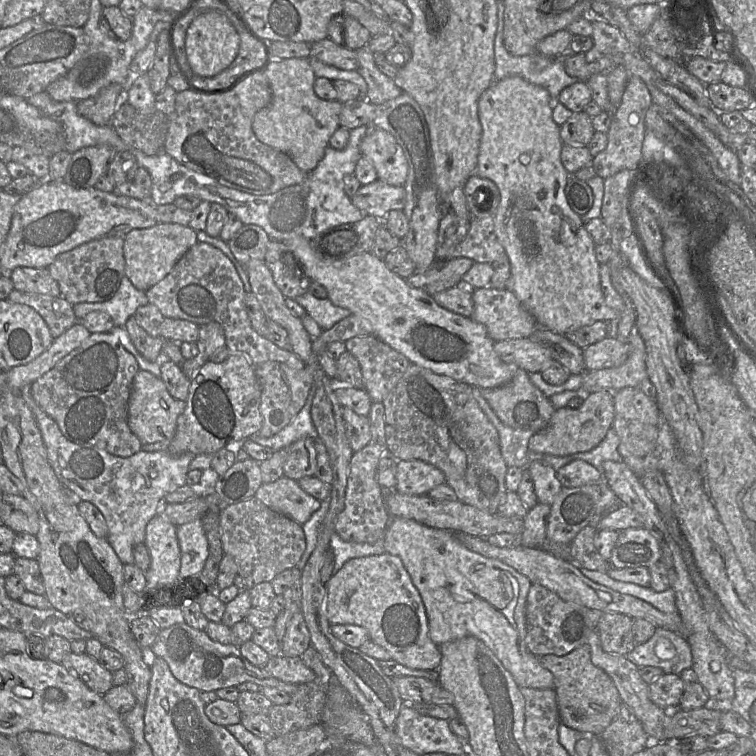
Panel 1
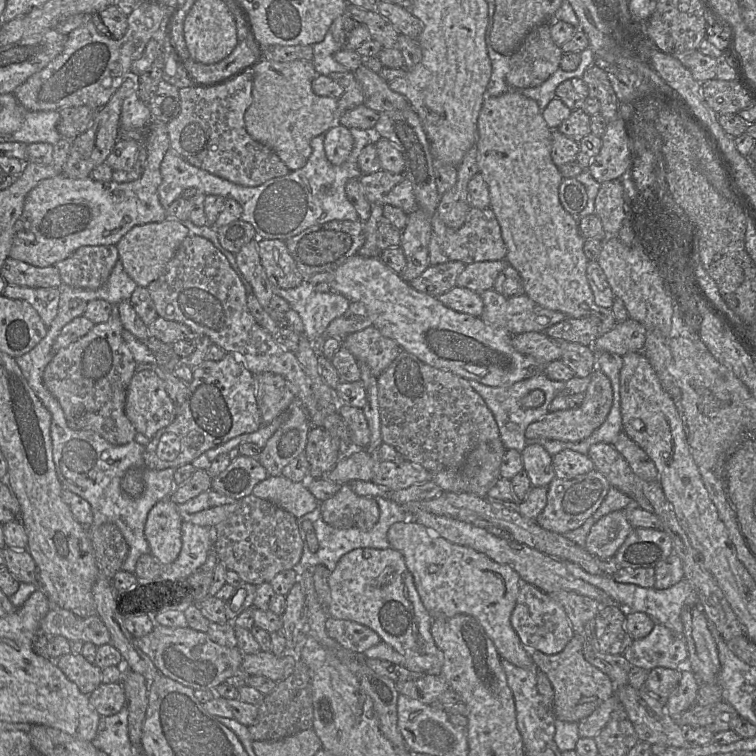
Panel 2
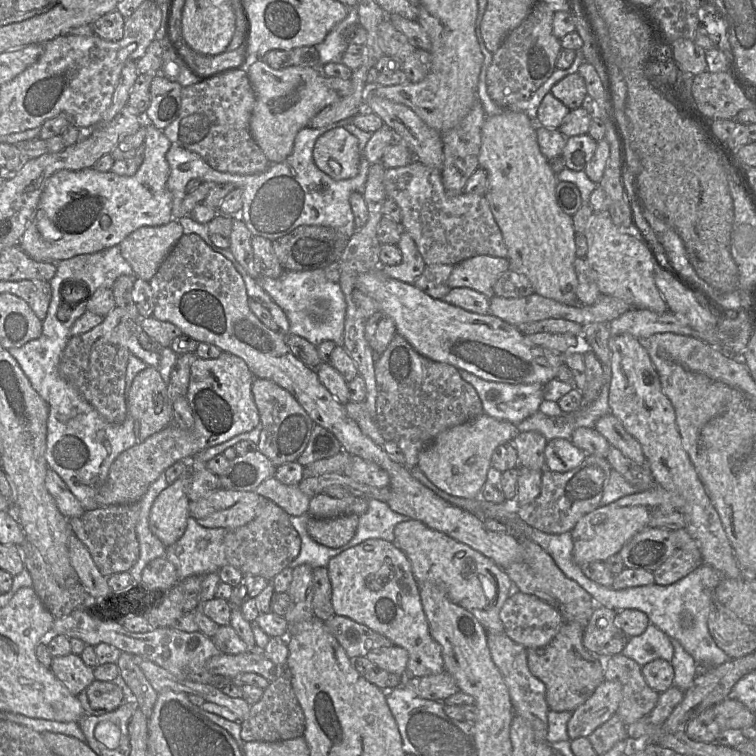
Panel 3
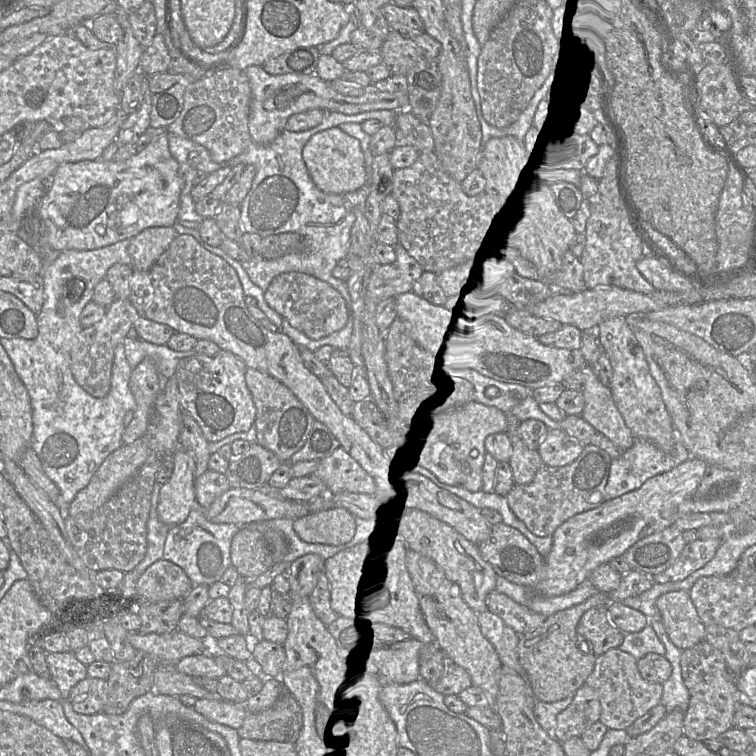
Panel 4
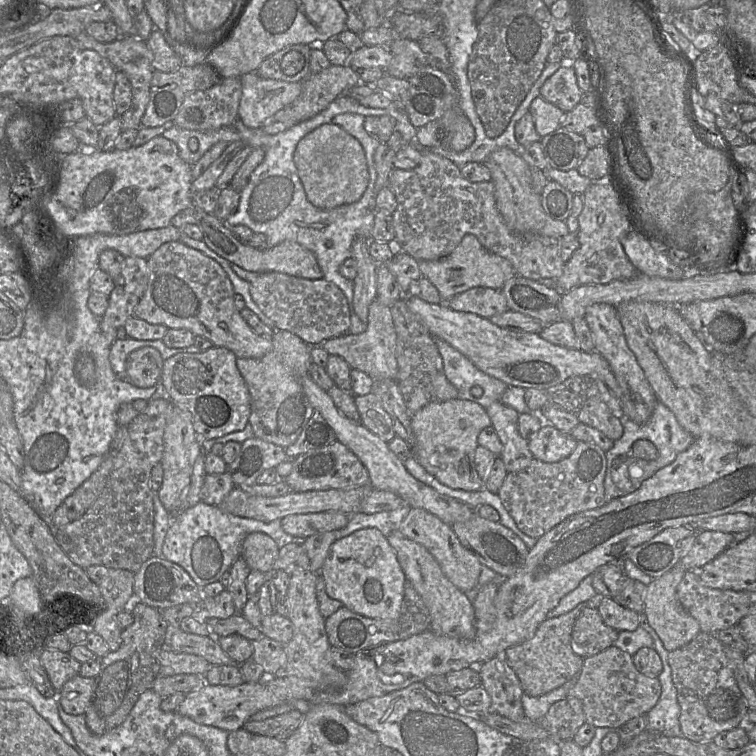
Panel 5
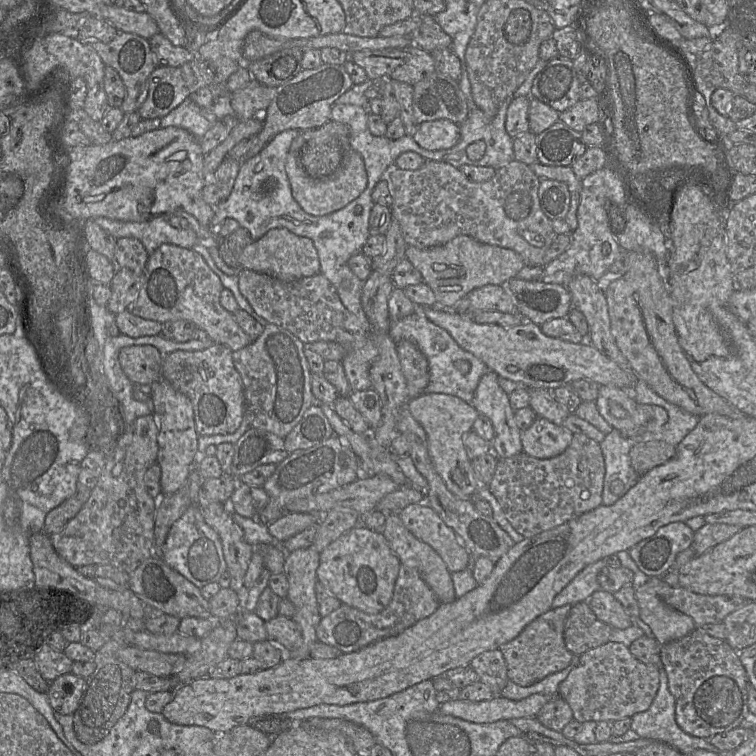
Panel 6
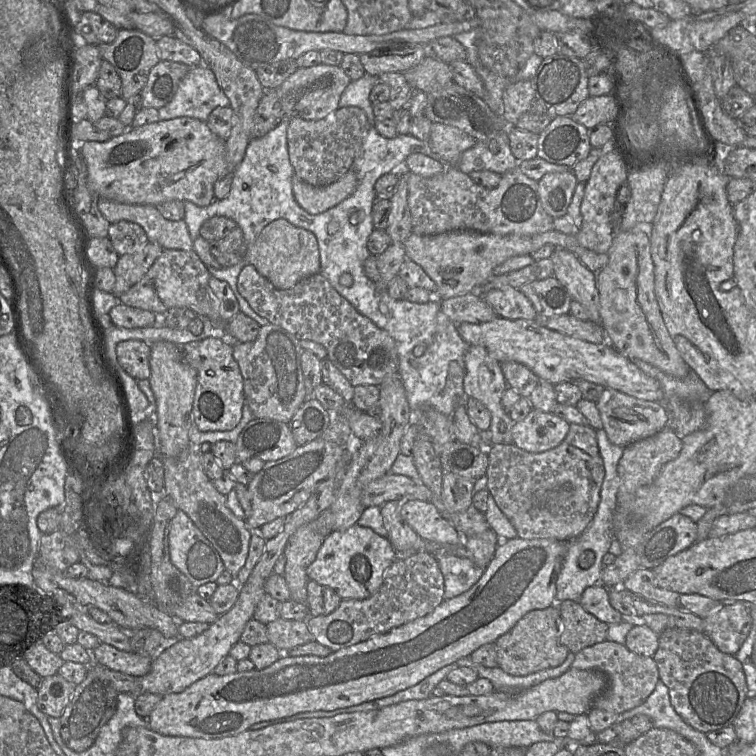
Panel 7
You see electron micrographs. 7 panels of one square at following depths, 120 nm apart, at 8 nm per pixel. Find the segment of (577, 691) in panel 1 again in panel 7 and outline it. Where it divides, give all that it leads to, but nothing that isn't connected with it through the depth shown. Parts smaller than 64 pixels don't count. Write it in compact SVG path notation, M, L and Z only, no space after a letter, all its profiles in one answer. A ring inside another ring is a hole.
M558 604L526 613L508 632L495 642L497 666L513 676L526 676L534 672L561 665L569 650L559 641L560 611Z

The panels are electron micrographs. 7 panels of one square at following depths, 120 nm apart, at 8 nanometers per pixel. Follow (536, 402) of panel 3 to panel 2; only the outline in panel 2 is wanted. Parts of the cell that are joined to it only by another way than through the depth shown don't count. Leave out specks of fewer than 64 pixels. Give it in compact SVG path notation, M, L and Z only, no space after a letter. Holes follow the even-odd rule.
M540 374L525 380L518 381L511 386L490 387L483 385L474 380L469 380L471 387L478 393L486 403L487 407L492 412L497 426L500 431L500 436L504 447L515 449L518 452L526 447L525 431L527 427L545 415L550 413L549 406L552 400L562 393L565 382L553 381L547 378L546 375ZM533 390L541 390L545 395L545 402L538 408L528 409L522 406L522 399Z

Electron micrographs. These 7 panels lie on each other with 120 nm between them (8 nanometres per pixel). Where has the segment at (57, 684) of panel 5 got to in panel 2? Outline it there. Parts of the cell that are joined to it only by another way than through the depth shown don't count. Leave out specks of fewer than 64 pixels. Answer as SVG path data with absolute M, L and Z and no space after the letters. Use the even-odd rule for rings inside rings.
M69 653L55 660L55 664L85 695L89 695L102 683L103 669L89 663L82 654Z

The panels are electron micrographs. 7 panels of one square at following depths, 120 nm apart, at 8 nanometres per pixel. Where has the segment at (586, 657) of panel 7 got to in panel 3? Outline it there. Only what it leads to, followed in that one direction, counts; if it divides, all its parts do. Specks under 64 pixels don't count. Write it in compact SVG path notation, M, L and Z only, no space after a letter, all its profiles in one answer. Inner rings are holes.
M623 654L604 659L604 679L616 680L622 685L622 699L616 714L626 726L648 716L658 702L660 694L649 687L641 666Z

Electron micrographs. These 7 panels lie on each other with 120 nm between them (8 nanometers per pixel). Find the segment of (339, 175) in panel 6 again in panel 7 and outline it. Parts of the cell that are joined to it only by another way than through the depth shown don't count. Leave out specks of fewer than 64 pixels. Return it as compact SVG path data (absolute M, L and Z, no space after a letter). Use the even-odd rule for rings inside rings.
M350 169L337 181L327 186L313 186L294 174L292 190L296 202L309 214L316 215L336 206L356 190L358 178Z

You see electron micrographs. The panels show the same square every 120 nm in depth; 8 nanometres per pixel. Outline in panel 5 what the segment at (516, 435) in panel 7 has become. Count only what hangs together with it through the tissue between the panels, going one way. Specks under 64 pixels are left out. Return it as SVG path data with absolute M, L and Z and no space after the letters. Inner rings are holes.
M544 423L528 439L533 457L545 463L554 463L568 457L576 448L577 440L570 433L564 433L553 425Z

